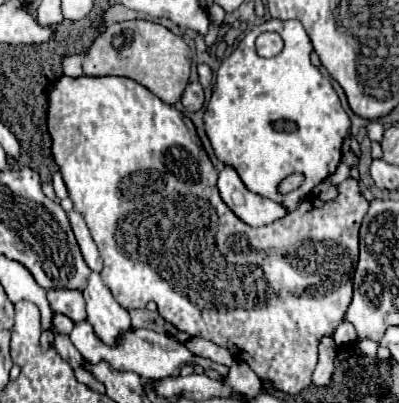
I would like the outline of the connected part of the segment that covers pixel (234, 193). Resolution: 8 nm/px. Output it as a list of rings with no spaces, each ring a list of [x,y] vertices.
[[[225,166],[219,172],[217,186],[223,202],[249,226],[267,226],[289,214],[289,210],[283,208],[283,204],[249,192],[235,168],[231,166]]]

